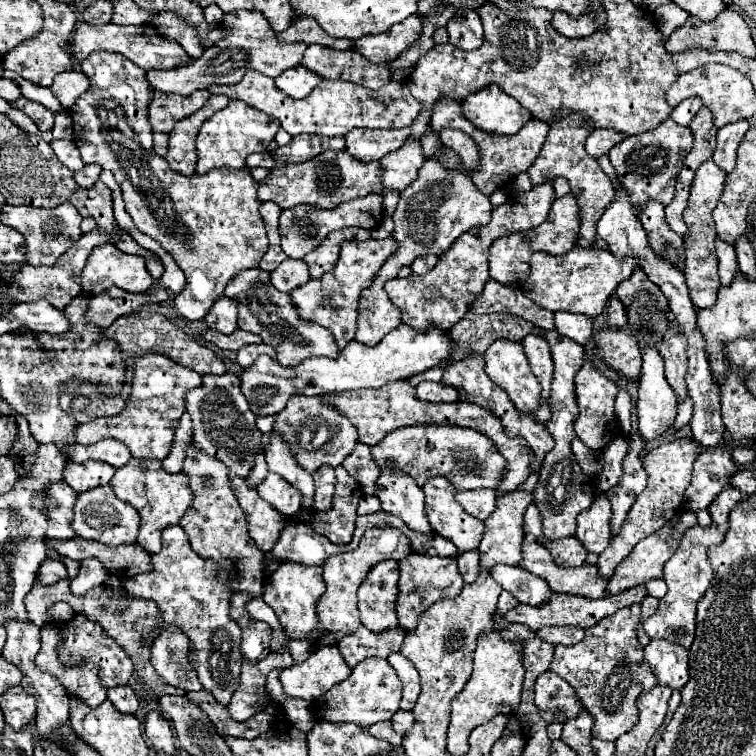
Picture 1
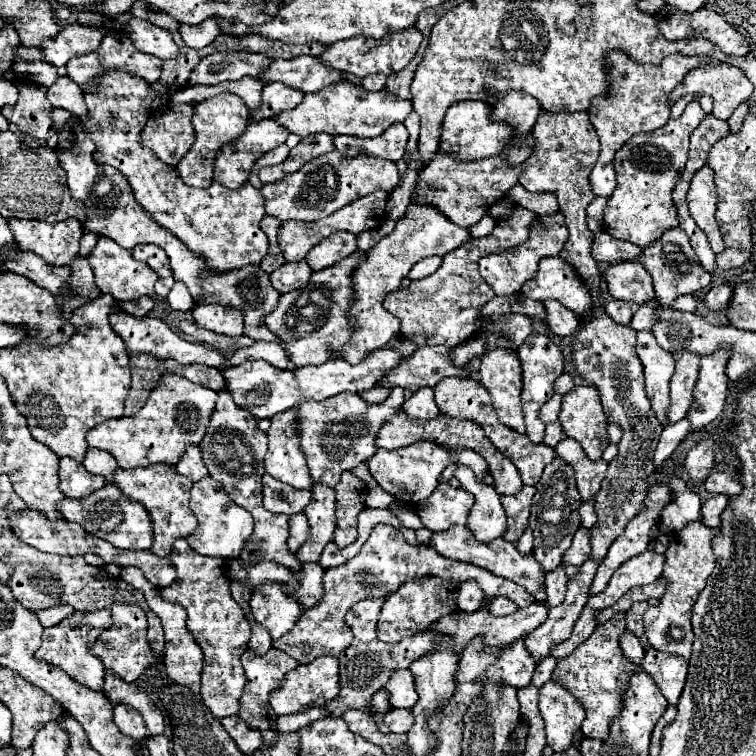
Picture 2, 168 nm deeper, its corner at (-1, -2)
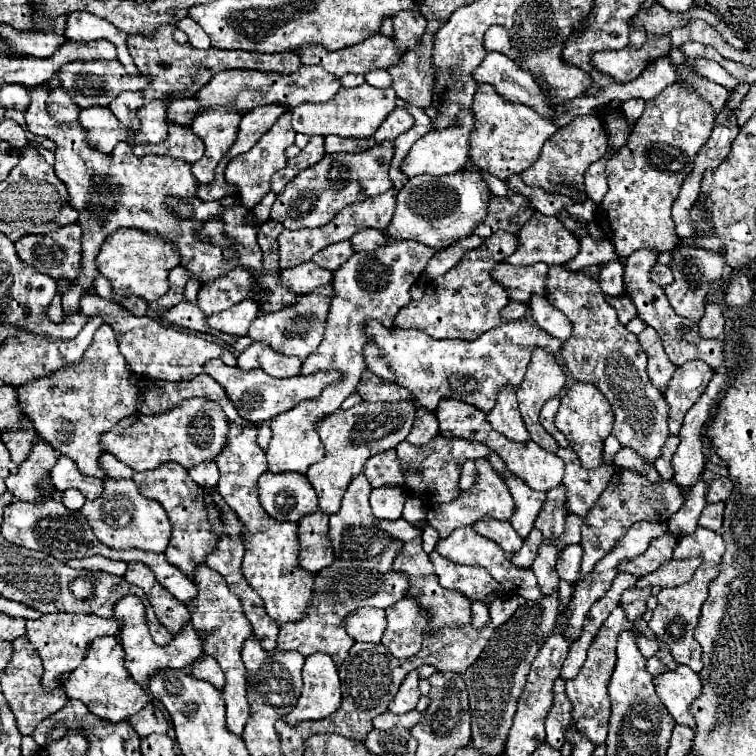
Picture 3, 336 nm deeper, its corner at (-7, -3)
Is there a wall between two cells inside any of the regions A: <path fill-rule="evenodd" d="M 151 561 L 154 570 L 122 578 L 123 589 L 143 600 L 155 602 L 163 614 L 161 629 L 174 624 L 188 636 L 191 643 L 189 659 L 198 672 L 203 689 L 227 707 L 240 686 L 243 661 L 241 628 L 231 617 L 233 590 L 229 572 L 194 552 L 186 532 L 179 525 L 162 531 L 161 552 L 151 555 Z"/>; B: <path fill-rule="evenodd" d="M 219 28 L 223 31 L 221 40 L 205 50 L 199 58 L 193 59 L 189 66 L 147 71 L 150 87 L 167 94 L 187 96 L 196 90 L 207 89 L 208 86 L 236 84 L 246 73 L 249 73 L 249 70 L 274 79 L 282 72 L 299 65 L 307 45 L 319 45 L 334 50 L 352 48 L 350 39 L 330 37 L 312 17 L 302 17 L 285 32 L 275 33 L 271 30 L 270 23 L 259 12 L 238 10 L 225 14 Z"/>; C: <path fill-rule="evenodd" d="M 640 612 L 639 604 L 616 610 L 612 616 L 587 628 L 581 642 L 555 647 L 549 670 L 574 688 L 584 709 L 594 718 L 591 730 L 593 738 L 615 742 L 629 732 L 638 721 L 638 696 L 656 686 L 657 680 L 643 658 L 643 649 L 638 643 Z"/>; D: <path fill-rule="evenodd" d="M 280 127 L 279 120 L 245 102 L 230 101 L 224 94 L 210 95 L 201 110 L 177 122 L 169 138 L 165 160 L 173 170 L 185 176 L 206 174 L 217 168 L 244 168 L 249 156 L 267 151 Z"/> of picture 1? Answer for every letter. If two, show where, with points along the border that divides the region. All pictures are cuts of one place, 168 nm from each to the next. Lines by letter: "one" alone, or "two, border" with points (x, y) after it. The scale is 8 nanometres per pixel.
A: one
B: two, border (275, 33), (274, 36), (285, 44), (294, 44), (297, 41), (301, 41), (306, 45)
C: one
D: two, border (230, 102), (216, 111), (200, 127), (197, 133), (194, 169), (196, 174)

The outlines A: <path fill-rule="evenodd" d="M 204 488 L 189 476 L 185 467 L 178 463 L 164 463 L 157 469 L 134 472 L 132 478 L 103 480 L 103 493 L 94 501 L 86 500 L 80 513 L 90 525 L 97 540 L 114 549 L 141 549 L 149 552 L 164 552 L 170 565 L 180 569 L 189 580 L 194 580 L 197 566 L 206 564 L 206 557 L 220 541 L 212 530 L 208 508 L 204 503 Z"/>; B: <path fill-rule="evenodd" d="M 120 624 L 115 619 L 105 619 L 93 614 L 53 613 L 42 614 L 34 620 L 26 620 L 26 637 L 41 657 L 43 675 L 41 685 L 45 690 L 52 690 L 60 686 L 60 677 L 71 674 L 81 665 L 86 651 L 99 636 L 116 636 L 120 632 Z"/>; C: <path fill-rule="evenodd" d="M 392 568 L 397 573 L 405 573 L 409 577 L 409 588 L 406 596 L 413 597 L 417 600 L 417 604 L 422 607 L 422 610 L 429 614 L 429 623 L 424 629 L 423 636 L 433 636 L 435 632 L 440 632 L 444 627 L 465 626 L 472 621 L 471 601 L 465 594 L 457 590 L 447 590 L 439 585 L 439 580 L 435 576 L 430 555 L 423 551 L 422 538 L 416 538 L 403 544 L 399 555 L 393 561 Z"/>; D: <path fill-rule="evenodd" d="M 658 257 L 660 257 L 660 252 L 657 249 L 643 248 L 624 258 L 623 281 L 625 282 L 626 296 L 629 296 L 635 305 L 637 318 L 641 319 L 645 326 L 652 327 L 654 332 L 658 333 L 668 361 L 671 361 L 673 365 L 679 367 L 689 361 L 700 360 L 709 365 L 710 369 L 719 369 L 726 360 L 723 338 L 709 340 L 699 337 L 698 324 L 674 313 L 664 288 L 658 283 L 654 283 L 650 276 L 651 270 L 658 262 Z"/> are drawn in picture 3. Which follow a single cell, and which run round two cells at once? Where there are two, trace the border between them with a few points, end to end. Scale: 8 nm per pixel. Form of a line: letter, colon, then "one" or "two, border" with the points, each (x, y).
A: two, border (132, 478), (138, 490), (155, 500), (170, 521), (171, 531), (164, 551)
B: one
C: one
D: one

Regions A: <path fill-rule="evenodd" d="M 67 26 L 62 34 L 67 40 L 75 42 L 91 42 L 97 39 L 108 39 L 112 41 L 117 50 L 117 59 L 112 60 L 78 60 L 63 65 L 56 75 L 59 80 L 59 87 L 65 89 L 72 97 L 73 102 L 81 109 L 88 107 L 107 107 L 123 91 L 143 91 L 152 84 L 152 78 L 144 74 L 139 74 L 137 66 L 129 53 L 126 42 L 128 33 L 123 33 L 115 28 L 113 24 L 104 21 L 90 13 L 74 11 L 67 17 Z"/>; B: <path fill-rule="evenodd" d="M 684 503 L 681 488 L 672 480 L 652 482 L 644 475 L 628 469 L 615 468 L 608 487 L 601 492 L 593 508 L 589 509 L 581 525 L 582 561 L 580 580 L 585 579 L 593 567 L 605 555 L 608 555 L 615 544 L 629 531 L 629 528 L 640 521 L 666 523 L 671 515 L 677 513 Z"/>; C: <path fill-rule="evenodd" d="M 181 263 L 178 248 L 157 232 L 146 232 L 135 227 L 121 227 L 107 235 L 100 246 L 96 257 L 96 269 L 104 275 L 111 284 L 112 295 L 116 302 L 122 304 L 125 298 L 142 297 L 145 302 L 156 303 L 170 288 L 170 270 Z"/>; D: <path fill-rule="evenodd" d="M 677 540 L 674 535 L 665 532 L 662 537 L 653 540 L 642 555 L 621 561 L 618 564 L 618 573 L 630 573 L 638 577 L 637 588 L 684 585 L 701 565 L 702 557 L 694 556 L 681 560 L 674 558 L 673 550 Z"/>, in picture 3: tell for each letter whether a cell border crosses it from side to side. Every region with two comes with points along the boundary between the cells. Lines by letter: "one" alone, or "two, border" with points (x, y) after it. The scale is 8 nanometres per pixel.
A: two, border (117, 58), (125, 71), (131, 75), (138, 74)
B: one
C: one
D: two, border (673, 558), (665, 560), (657, 568), (638, 578)

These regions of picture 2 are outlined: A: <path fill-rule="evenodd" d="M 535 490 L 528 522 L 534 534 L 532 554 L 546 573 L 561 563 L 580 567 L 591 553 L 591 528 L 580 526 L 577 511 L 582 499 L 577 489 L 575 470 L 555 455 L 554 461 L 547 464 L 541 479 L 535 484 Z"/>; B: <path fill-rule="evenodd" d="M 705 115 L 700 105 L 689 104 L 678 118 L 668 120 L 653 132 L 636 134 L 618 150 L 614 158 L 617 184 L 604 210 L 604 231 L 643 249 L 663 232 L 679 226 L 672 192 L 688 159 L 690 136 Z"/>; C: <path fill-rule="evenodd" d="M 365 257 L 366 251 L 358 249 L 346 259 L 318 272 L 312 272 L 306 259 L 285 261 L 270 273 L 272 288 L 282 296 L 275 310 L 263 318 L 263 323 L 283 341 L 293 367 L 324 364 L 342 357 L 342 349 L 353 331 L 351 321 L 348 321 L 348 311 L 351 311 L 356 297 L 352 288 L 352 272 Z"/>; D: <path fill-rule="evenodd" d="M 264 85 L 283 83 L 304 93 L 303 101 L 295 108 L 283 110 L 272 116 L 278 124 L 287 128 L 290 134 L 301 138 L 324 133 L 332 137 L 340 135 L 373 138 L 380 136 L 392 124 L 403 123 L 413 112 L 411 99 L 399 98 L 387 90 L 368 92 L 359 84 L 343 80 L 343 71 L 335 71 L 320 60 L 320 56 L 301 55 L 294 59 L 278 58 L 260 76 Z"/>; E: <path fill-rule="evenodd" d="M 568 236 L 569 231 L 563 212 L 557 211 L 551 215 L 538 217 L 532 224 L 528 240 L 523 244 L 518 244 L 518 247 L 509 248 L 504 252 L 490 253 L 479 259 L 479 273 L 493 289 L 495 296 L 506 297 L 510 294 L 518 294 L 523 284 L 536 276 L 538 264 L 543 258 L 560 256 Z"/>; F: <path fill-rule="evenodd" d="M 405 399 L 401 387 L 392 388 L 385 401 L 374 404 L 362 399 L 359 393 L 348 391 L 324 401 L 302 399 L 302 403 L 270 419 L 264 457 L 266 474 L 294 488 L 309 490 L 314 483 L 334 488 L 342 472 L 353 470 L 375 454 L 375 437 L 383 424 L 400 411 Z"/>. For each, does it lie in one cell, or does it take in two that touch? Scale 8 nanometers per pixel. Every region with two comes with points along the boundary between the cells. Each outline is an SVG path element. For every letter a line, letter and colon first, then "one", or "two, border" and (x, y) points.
A: two, border (580, 526), (574, 532), (570, 546), (562, 554), (562, 562)
B: one
C: two, border (312, 272), (304, 285), (282, 294)
D: two, border (342, 80), (334, 81), (320, 90), (305, 94)
E: one
F: two, border (295, 407), (295, 426), (299, 447), (304, 455), (308, 474), (314, 482)

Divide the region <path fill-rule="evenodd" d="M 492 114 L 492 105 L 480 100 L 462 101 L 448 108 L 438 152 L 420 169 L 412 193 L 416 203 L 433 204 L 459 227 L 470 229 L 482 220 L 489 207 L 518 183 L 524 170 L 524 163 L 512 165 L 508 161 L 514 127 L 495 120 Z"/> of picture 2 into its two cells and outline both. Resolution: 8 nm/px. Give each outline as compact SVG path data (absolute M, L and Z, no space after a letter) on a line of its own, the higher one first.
M480 100L453 104L447 109L438 151L453 152L460 160L466 161L499 154L513 139L514 127L508 122L495 120L492 114L492 105Z
M509 146L494 156L479 160L460 160L453 152L438 151L431 162L420 169L412 199L416 203L433 204L452 223L470 229L482 220L489 207L506 197L507 191L518 183L524 163L512 165L508 161Z

